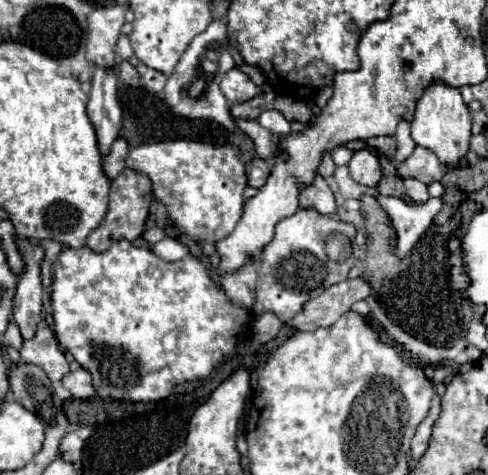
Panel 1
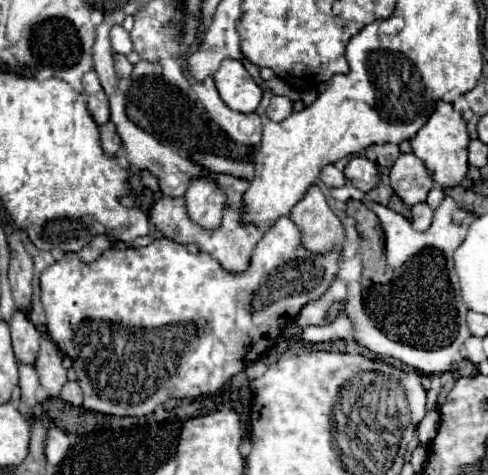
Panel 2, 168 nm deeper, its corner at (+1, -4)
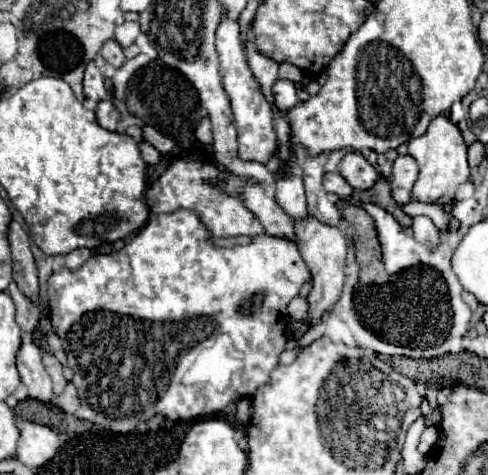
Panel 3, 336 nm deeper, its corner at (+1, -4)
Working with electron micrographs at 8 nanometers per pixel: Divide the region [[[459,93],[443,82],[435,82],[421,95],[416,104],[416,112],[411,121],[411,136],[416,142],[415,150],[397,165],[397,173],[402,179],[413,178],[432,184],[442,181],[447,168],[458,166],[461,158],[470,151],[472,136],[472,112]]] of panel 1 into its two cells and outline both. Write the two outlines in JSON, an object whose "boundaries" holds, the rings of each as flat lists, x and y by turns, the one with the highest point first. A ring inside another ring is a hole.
{"boundaries":[[[435,82,429,86,417,101,416,112,410,123,411,136,416,146,431,150,441,164,458,166,461,158,470,151,472,112,467,105,459,89,446,86,443,82]],[[416,146,411,155,397,165,397,173,402,179,413,178,429,185,442,181,447,168,448,166,441,164,431,150]]]}

